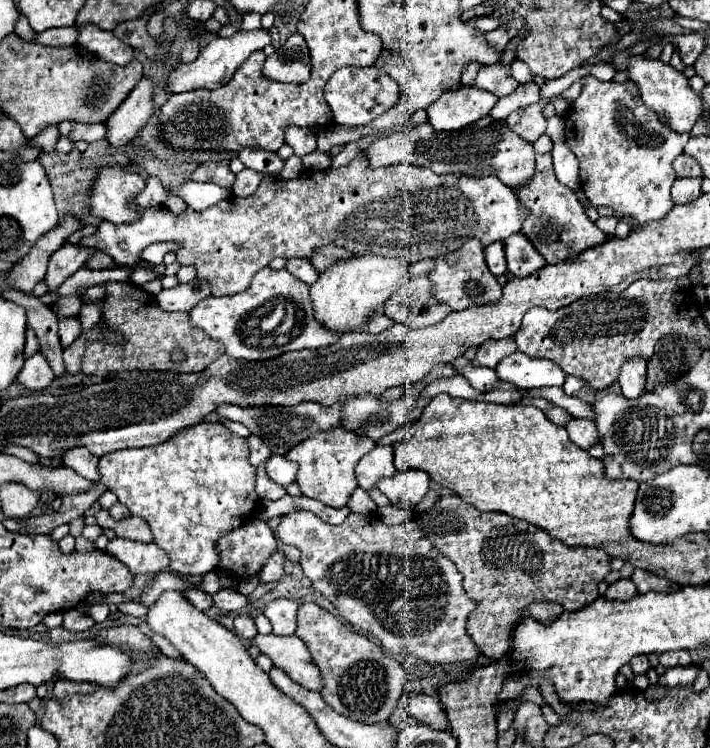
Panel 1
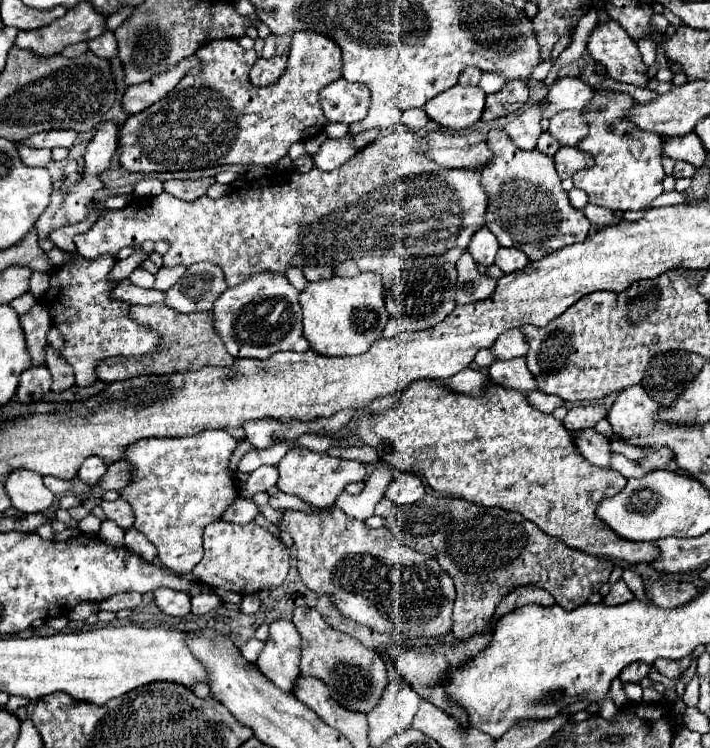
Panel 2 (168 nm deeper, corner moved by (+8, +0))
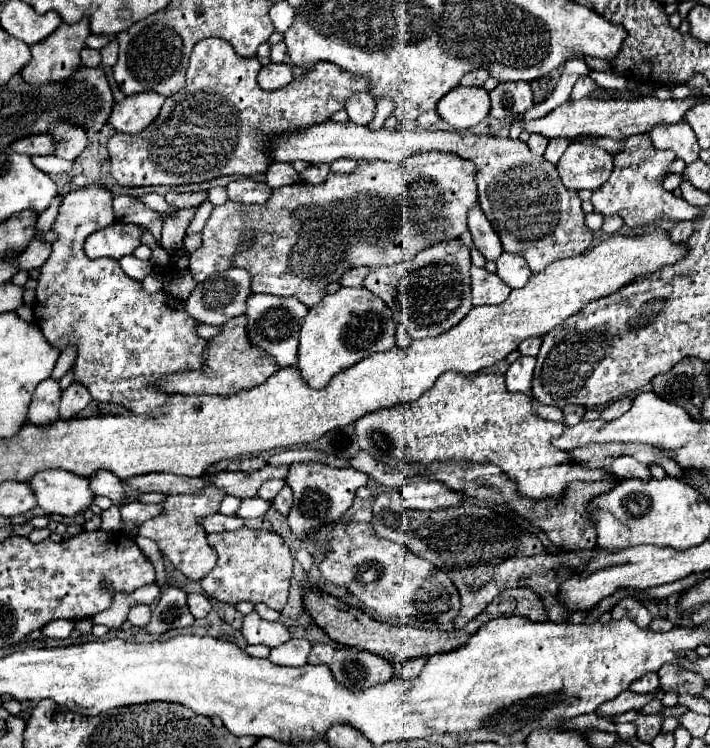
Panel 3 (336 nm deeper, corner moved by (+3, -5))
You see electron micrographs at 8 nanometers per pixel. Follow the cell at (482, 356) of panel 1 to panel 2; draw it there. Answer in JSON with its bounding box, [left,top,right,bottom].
[491,329,527,359]

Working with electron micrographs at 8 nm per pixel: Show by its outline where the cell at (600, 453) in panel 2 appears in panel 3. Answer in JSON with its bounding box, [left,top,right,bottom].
[610,456,650,480]

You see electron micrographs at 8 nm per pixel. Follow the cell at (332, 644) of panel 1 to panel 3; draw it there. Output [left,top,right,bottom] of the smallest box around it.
[308,642,394,692]

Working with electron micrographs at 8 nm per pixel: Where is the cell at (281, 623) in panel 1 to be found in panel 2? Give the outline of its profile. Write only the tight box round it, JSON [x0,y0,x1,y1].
[257,621,301,691]

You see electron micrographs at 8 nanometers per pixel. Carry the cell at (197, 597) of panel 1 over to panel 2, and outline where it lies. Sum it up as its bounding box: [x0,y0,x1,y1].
[153,587,191,617]

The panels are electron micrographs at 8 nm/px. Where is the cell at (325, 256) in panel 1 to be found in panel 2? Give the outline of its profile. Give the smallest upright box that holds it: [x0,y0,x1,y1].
[335,257,457,331]

